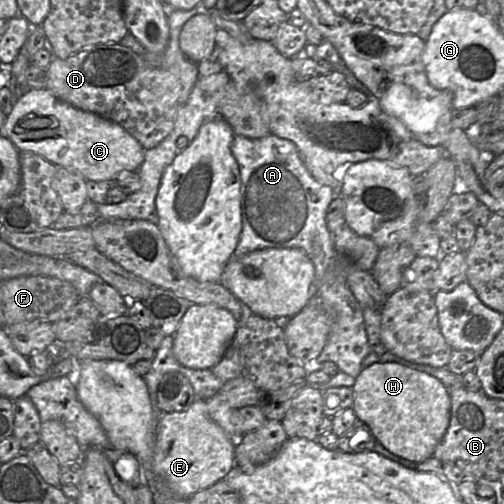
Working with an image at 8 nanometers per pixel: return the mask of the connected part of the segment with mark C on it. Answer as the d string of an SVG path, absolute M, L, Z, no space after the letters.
M47 88L30 89L14 102L3 126L6 136L19 151L34 152L56 166L81 175L86 181L115 180L126 172L137 171L144 161L145 149L118 123L98 114L81 110L54 96Z

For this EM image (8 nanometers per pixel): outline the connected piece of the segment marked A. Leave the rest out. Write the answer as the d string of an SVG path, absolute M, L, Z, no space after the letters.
M269 134L265 137L257 138L257 139L249 139L244 136L235 135L233 138L233 142L231 144L231 153L234 156L239 166L240 179L241 179L241 218L242 218L242 230L241 230L238 244L233 253L233 259L240 258L256 250L262 250L262 249L267 249L267 248L300 248L302 249L306 253L306 255L309 257L311 262L313 263L313 266L315 269L314 279L317 283L318 289L314 290L313 295L318 296L318 299L316 299L316 301L319 301L320 304L332 316L332 326L331 326L331 330L328 336L327 343L324 346L324 349L322 350L322 352L320 353L317 359L304 364L306 374L311 373L312 371L316 369L320 369L320 364L322 362L332 361L338 366L340 371L356 378L361 372L361 370L363 369L362 362L364 358L371 352L371 350L370 350L370 345L369 345L365 323L364 323L363 308L361 307L361 305L359 304L359 302L357 301L357 299L355 298L354 294L351 292L347 284L347 280L345 279L345 276L344 276L344 270L341 264L340 256L334 248L333 236L328 230L328 227L326 224L327 208L337 193L335 193L335 191L329 186L325 186L319 183L310 174L310 172L308 171L308 169L303 163L303 160L298 152L297 147L295 146L293 142L287 139L279 138L273 134Z

